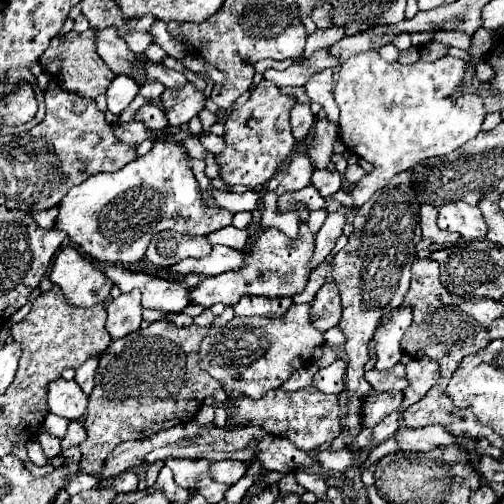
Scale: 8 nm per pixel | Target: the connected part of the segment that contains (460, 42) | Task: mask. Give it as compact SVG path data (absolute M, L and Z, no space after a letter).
M434 32L434 40L440 44L446 44L446 46L462 48L462 50L470 48L470 36L460 34L460 32Z

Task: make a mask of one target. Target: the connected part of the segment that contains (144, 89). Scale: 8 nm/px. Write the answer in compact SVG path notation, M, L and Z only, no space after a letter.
M150 82L150 84L140 86L140 92L138 94L142 98L146 98L146 100L156 100L158 94L160 94L160 90L164 90L164 86L160 86L160 82Z

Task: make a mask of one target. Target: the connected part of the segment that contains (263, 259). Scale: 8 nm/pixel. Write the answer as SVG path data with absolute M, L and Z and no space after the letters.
M308 222L300 224L298 238L290 238L278 228L262 230L250 248L244 252L244 264L240 270L222 272L212 278L204 278L192 292L190 298L194 304L210 308L212 304L222 302L224 306L232 306L240 294L264 296L264 298L284 298L302 294L308 284L308 274L312 270L312 252L314 252L314 232L308 228Z

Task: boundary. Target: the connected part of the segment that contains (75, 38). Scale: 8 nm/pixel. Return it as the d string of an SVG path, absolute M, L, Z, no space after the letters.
M94 30L86 32L68 32L52 38L48 50L40 57L40 65L44 72L50 74L62 90L78 92L82 98L96 98L98 94L106 94L114 72L104 64L104 60L96 54L96 46L92 42Z

